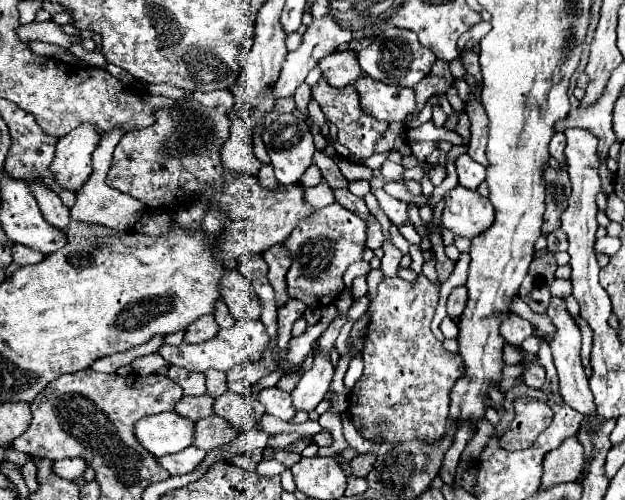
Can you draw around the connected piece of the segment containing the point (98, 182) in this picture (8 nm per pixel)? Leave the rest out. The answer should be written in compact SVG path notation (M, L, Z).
M114 127L114 131L106 133L100 141L100 147L94 151L94 157L92 157L92 175L90 179L78 189L80 197L76 201L76 205L70 209L70 215L74 221L78 223L88 223L88 225L102 225L102 227L110 227L110 229L116 229L116 231L130 231L138 219L138 215L142 213L144 205L130 197L130 195L124 195L120 193L118 189L112 189L106 185L106 173L110 169L110 163L112 163L112 153L114 153L114 147L118 145L120 137L124 135L126 131L122 131L120 127Z

